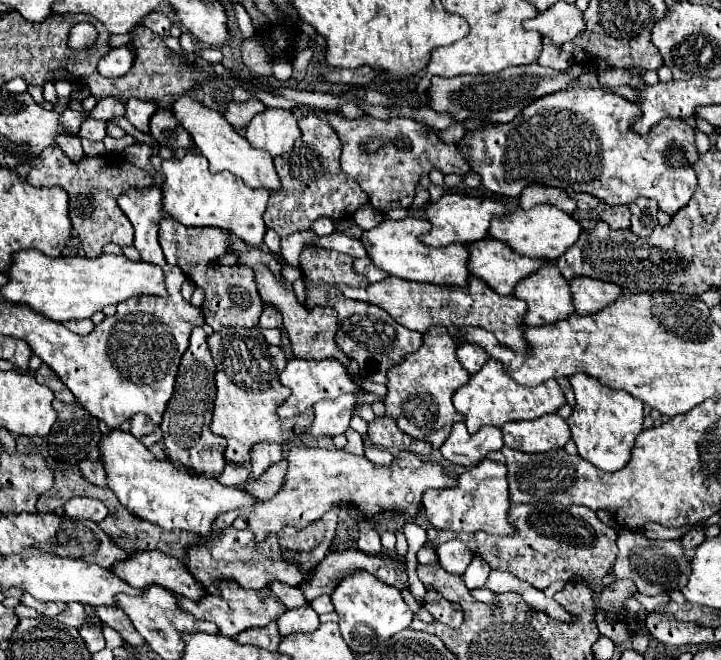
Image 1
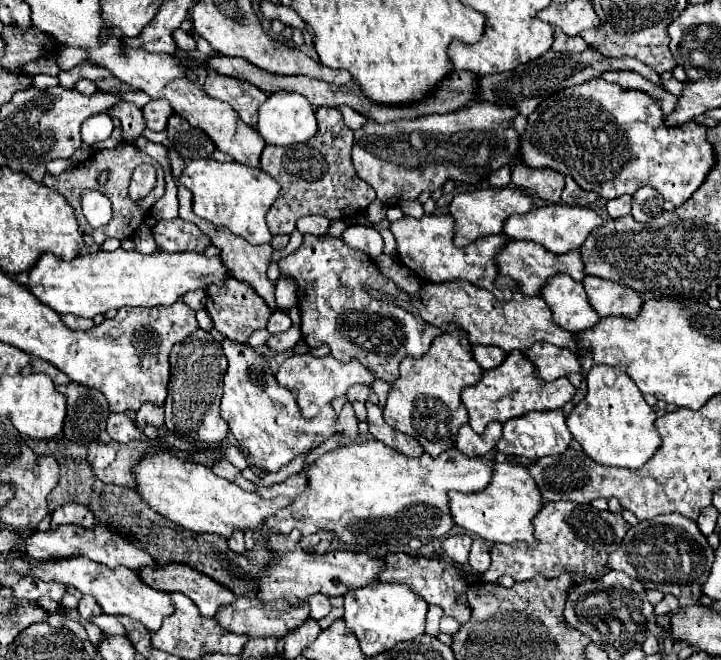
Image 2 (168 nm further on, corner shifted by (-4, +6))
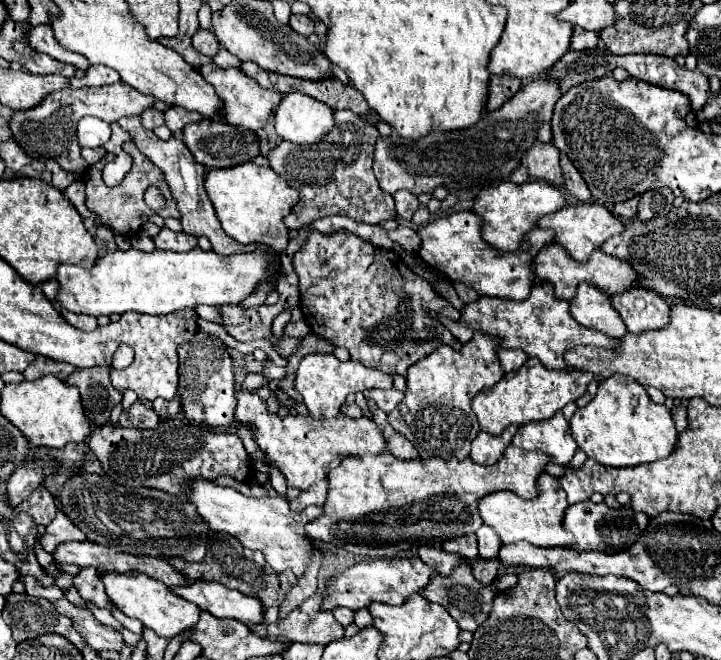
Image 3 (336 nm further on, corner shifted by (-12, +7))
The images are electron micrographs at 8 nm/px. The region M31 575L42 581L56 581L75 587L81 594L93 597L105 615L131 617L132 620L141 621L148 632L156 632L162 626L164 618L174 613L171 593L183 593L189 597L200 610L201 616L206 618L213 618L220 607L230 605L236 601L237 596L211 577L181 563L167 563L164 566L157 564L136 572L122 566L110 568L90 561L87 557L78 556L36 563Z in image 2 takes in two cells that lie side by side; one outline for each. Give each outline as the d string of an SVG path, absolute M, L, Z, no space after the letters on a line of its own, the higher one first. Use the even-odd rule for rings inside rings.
M71 557L69 559L51 560L34 564L31 577L42 581L56 581L65 586L72 586L81 594L93 597L100 604L102 612L108 616L128 616L132 620L141 621L148 632L156 632L163 620L175 611L171 594L157 591L145 584L139 572L127 567L110 568L90 561L87 557Z
M167 563L167 565L163 566L157 564L142 569L139 575L142 581L152 587L152 589L168 594L183 593L184 596L189 597L189 600L192 600L193 604L196 604L201 616L206 618L213 618L220 607L230 605L233 601L236 601L237 595L230 591L230 589L214 581L211 577L204 576L203 573L197 572L196 569L191 569L189 565Z

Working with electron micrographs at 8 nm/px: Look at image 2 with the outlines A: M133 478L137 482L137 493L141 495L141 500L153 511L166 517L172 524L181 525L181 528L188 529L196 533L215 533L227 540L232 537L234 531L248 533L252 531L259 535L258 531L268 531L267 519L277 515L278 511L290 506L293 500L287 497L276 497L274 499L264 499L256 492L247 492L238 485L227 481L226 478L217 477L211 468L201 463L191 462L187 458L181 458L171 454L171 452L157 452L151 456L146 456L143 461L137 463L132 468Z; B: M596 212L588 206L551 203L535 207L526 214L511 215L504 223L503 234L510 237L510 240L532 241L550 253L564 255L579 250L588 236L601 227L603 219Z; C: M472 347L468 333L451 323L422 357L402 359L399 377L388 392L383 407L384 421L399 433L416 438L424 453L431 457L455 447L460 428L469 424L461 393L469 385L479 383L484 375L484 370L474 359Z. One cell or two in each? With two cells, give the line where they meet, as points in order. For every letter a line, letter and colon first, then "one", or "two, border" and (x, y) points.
A: one
B: one
C: one

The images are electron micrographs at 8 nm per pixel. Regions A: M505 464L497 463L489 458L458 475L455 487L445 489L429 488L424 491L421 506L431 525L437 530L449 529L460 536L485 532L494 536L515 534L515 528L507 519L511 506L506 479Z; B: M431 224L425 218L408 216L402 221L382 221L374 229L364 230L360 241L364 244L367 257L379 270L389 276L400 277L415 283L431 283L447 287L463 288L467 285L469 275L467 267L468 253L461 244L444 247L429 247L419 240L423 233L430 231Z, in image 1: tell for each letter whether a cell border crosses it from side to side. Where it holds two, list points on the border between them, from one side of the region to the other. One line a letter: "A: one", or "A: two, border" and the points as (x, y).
A: one
B: one

